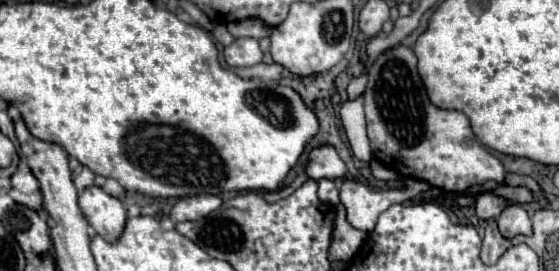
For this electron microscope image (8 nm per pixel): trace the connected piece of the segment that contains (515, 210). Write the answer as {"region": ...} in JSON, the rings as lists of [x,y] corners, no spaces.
{"region":[[[510,204],[497,219],[503,237],[513,239],[515,235],[531,235],[531,219],[521,204]]]}

